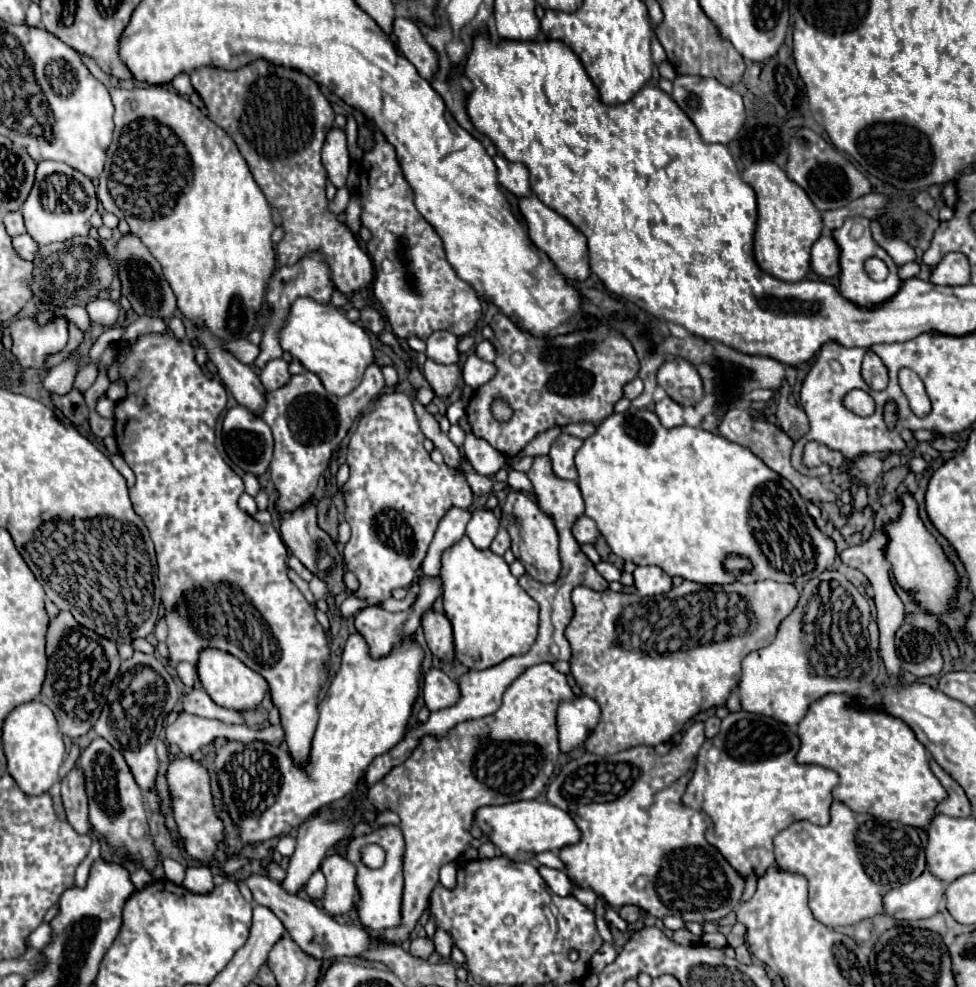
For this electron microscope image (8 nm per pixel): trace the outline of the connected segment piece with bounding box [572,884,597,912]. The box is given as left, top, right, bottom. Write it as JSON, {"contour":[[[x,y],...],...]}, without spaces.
{"contour":[[[572,884],[573,895],[585,906],[594,912],[596,906],[596,894],[591,889],[582,889],[578,885]]]}

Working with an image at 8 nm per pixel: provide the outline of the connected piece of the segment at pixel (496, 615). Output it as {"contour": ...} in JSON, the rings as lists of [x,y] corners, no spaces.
{"contour":[[[464,535],[442,553],[444,613],[454,629],[454,661],[466,669],[488,669],[512,655],[524,655],[538,633],[540,605],[518,585],[508,563],[490,549],[476,549]]]}

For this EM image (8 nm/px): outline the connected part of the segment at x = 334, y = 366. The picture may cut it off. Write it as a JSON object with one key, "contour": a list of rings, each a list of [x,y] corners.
{"contour":[[[298,297],[288,311],[286,323],[278,333],[280,347],[298,359],[308,371],[316,373],[326,391],[342,397],[352,393],[364,375],[364,367],[374,361],[368,333],[352,323],[340,309],[316,303],[308,297]]]}

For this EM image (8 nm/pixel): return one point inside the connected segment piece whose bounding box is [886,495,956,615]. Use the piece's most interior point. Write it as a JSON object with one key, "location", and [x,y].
{"location":[918,562]}

